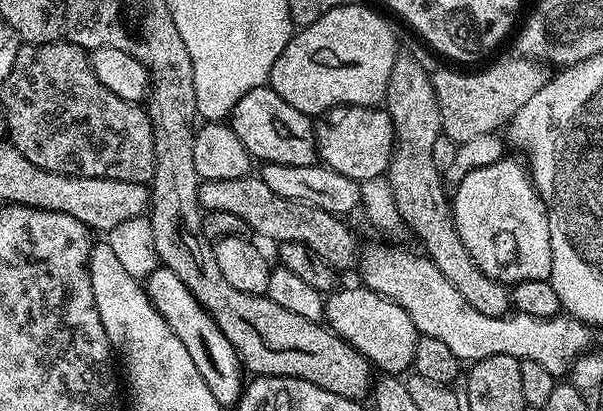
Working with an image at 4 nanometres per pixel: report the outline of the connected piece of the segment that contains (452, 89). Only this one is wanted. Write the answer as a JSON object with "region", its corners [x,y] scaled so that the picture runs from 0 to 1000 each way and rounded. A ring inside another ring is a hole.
{"region":[[[847,134],[841,148],[826,148],[794,178],[758,178],[753,168],[718,170],[716,195],[733,282],[733,321],[756,345],[789,338],[789,328],[826,324],[844,307],[856,270],[896,221],[909,195],[907,161],[877,148],[874,139]]]}

